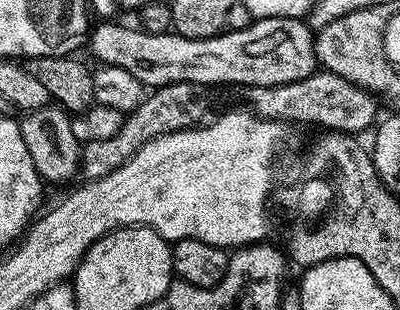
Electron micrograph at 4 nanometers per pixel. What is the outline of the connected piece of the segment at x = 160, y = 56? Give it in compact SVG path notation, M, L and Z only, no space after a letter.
M254 18L249 26L242 31L228 31L206 39L192 39L176 33L168 35L152 35L138 29L136 26L124 27L121 23L101 21L92 28L87 39L87 47L93 50L93 55L108 67L127 69L127 73L135 73L139 81L149 89L156 89L168 83L238 83L241 89L247 87L266 87L267 85L283 85L303 81L308 75L318 70L317 44L314 32L308 22L301 19L270 19Z

